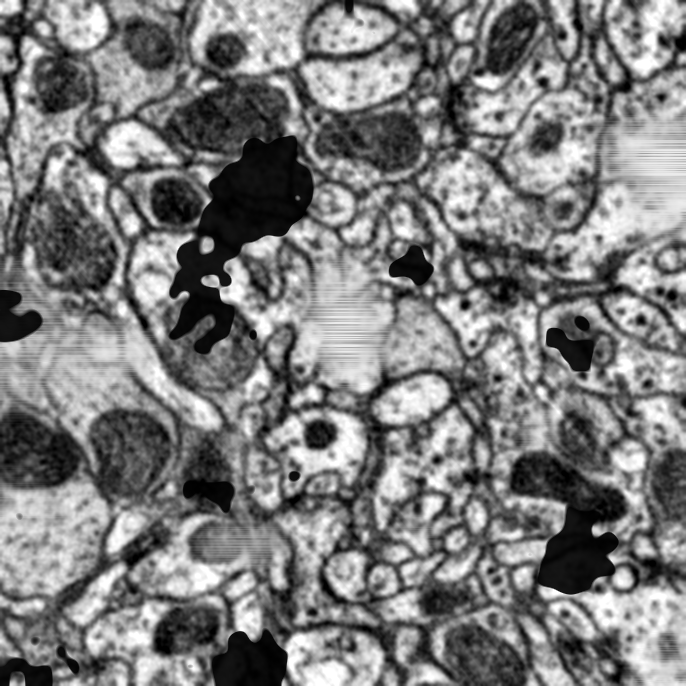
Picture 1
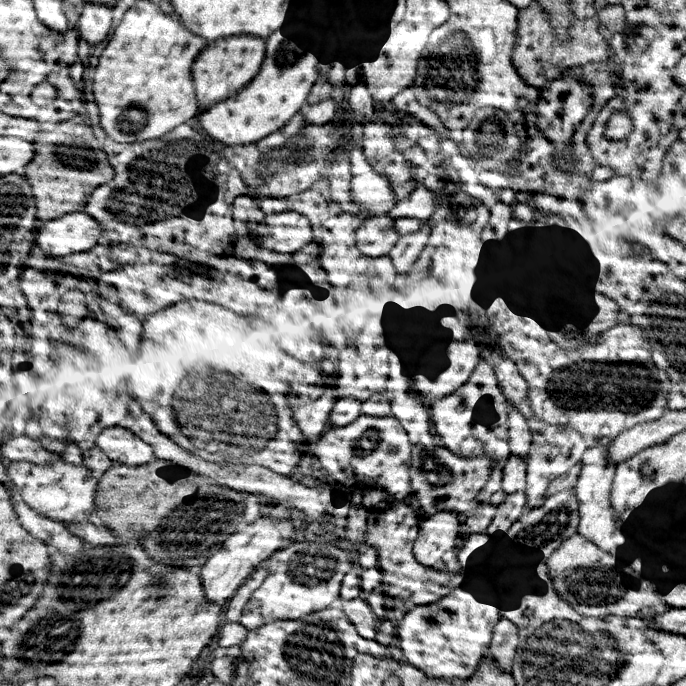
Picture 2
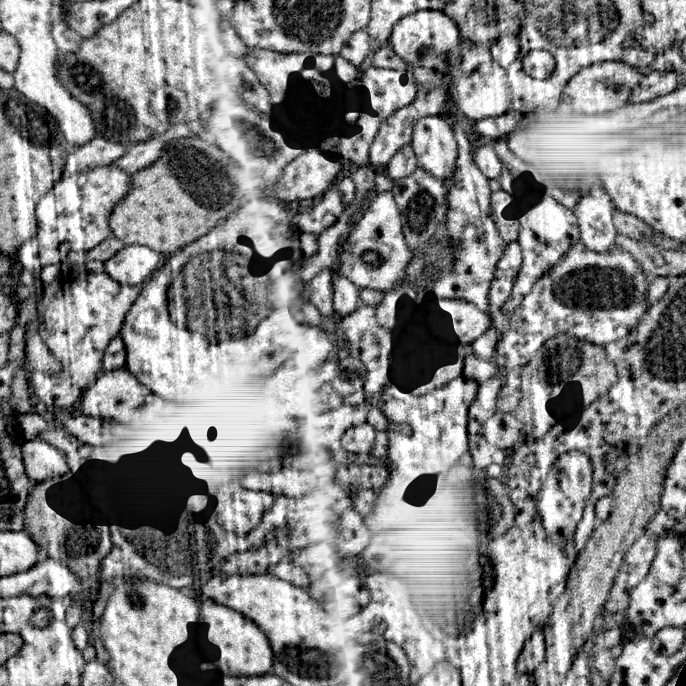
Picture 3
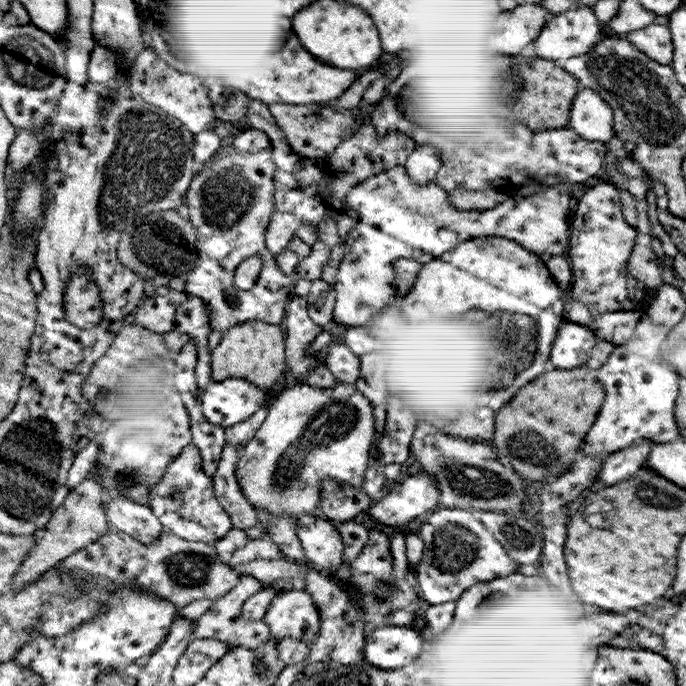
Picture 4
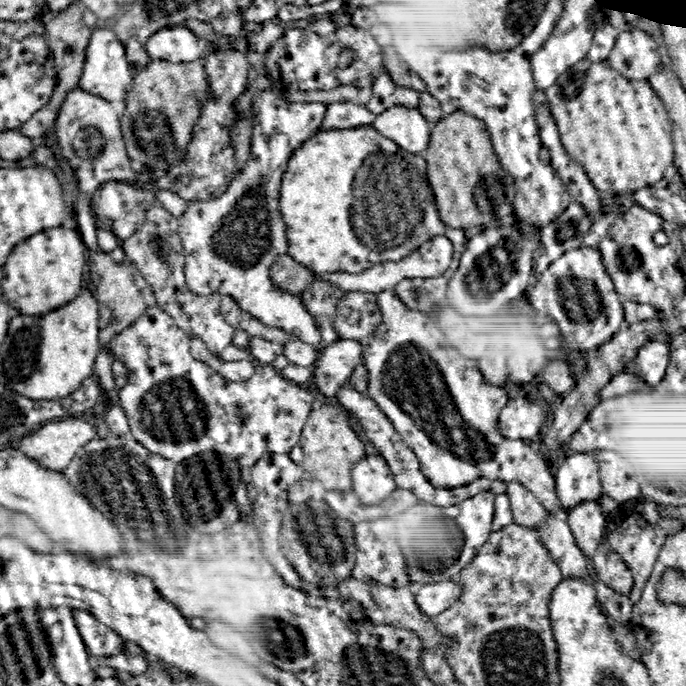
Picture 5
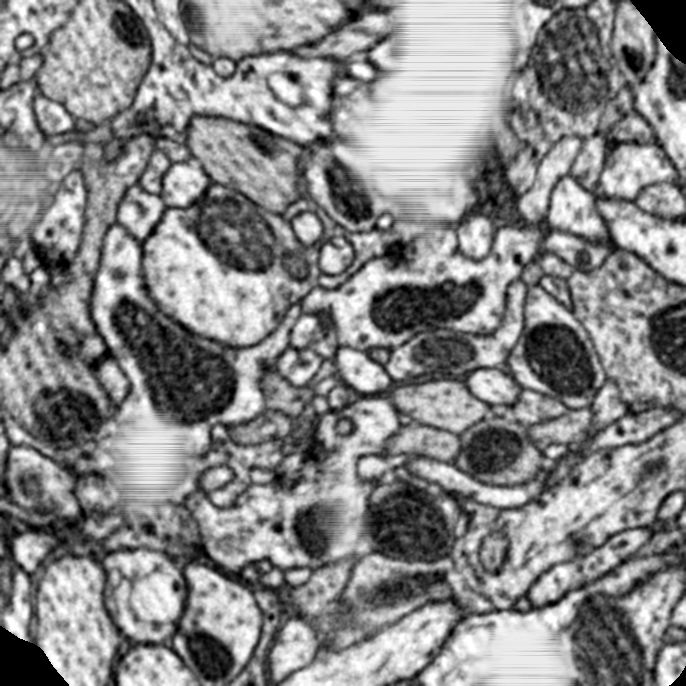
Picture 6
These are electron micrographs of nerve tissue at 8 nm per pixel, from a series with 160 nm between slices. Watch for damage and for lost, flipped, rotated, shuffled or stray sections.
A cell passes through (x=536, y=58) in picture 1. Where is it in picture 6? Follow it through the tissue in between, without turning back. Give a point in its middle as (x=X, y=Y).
(x=295, y=647)

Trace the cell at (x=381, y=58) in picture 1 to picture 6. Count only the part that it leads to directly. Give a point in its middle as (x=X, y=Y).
(x=223, y=624)

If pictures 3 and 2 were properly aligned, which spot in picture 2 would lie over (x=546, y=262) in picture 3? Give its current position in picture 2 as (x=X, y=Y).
(x=547, y=415)

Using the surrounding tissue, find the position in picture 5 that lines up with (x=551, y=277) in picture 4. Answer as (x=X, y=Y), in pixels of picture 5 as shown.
(x=334, y=125)

